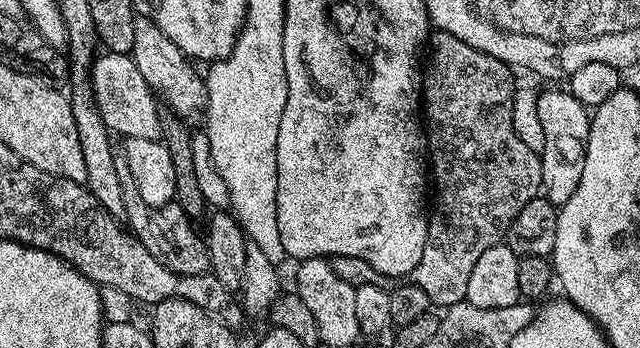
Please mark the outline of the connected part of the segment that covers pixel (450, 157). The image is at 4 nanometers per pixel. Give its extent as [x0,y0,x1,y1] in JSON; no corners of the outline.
[423,34,543,308]

